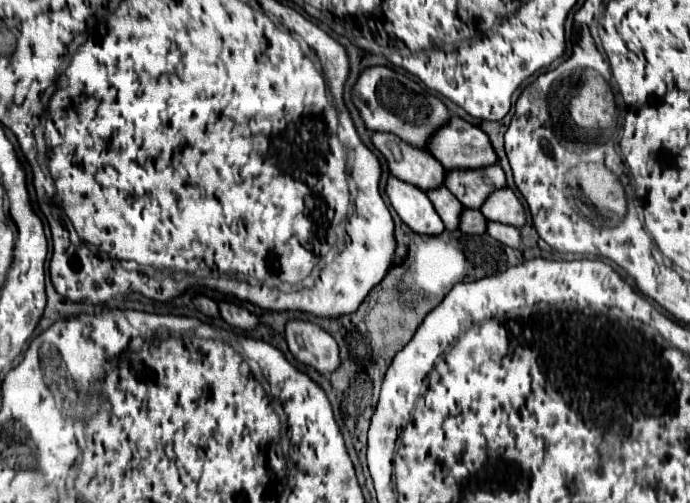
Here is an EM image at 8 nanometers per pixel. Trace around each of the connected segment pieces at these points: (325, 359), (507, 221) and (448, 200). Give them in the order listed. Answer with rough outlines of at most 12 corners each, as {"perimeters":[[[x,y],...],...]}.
{"perimeters":[[[290,321],[296,361],[320,375],[338,371],[338,345],[310,321]],[[512,189],[494,191],[482,205],[488,221],[526,225],[520,199]],[[444,185],[426,193],[446,229],[456,231],[464,205]]]}

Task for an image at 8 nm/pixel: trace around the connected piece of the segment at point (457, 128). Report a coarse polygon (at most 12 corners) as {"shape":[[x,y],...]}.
{"shape":[[460,119],[430,137],[448,171],[496,165],[488,135]]}

